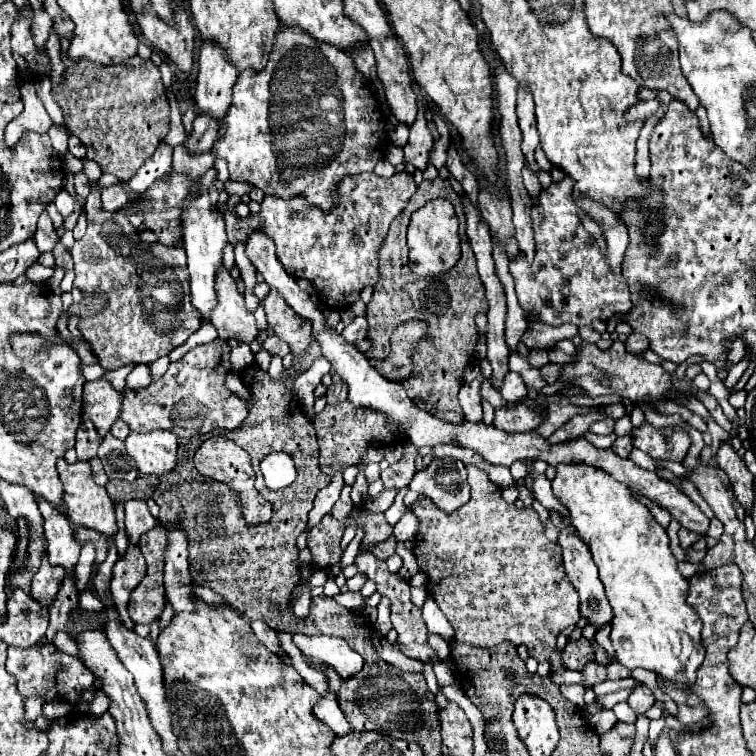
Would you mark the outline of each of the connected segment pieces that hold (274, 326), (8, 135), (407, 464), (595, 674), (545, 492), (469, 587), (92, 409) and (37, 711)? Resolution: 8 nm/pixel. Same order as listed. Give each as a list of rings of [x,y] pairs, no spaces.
[[[270,288],[262,302],[270,330],[290,344],[294,356],[302,354],[310,344],[312,322],[288,308],[288,302],[280,296],[280,292],[276,292],[276,288]]]
[[[26,84],[24,88],[20,88],[22,94],[22,102],[24,102],[24,110],[20,112],[20,116],[16,120],[12,120],[6,130],[4,130],[4,140],[8,146],[14,146],[20,136],[24,132],[38,132],[38,134],[46,134],[48,128],[52,126],[52,120],[48,116],[48,112],[44,110],[40,98],[36,96],[34,84]]]
[[[410,444],[408,448],[404,448],[402,460],[381,471],[380,478],[384,482],[386,490],[402,490],[410,484],[410,480],[414,476],[414,460],[418,454],[420,454],[420,450],[414,448],[414,444]]]
[[[589,662],[583,670],[584,677],[587,677],[583,681],[584,687],[592,687],[603,682],[607,679],[606,667],[595,662]]]
[[[528,460],[528,472],[534,476],[534,494],[536,494],[536,500],[546,508],[546,510],[558,510],[562,512],[564,516],[568,516],[568,512],[564,512],[564,506],[556,500],[556,496],[552,494],[552,488],[550,488],[550,480],[544,476],[544,474],[536,474],[532,470],[532,460]]]
[[[472,464],[466,466],[466,470],[470,500],[458,510],[450,514],[442,512],[428,498],[418,498],[410,506],[410,510],[420,518],[414,556],[420,570],[430,578],[428,592],[434,596],[438,608],[452,624],[458,640],[482,648],[494,648],[504,640],[516,646],[526,644],[530,656],[534,656],[538,662],[548,660],[550,652],[556,648],[558,634],[580,620],[580,598],[564,574],[560,546],[548,542],[538,514],[532,508],[524,508],[520,512],[516,506],[510,508],[510,504],[502,500],[500,488],[492,484],[484,470]]]
[[[94,380],[84,384],[84,416],[90,418],[96,430],[104,436],[118,418],[120,410],[120,392],[110,386],[106,380]]]
[[[32,697],[25,699],[24,715],[26,720],[34,722],[42,714],[42,707],[45,703],[44,698]]]

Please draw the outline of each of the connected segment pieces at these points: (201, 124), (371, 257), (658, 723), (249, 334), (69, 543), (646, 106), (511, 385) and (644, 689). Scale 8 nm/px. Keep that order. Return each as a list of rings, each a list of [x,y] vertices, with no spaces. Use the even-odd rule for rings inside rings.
[[[198,112],[190,138],[184,142],[184,146],[192,152],[208,152],[212,144],[218,140],[220,128],[222,128],[220,120],[214,120],[210,114]]]
[[[374,172],[344,176],[338,184],[338,192],[334,194],[336,204],[328,212],[308,202],[302,194],[294,198],[264,196],[260,212],[250,214],[244,220],[236,220],[236,214],[226,210],[226,234],[234,246],[238,240],[244,242],[248,232],[262,228],[268,236],[272,236],[284,270],[294,278],[310,280],[324,306],[344,310],[358,298],[364,286],[374,286],[378,282],[380,246],[388,234],[390,222],[404,210],[414,192],[416,184],[408,172],[398,172],[392,178],[380,178]]]
[[[665,713],[658,720],[652,720],[649,726],[648,742],[654,746],[665,724]]]
[[[222,266],[216,272],[216,306],[210,312],[210,322],[216,326],[218,336],[224,340],[238,338],[252,342],[258,336],[254,314],[244,308],[244,298],[236,290],[236,280]]]
[[[36,498],[36,500],[44,518],[44,538],[46,538],[48,560],[50,564],[60,564],[70,572],[76,566],[78,554],[80,554],[80,546],[76,544],[76,540],[72,540],[70,522],[48,500],[44,498]]]
[[[654,98],[654,100],[640,100],[632,106],[626,108],[624,112],[624,120],[648,120],[656,110],[660,108],[660,100]]]
[[[510,370],[508,376],[504,378],[500,394],[504,400],[512,400],[512,402],[518,402],[520,398],[524,398],[526,396],[526,384],[524,384],[522,376],[518,372]]]
[[[636,686],[630,692],[630,696],[628,696],[626,702],[630,704],[630,708],[636,714],[646,714],[652,708],[652,704],[654,704],[654,696],[652,696],[652,690],[648,686]]]

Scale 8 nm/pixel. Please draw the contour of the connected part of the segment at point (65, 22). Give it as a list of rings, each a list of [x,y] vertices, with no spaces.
[[[56,18],[52,28],[54,28],[54,34],[58,34],[60,38],[64,36],[72,37],[72,32],[74,32],[74,24],[70,18]]]

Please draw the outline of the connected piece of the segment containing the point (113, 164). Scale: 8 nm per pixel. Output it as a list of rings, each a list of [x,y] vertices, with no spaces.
[[[132,56],[132,60],[126,61],[124,66],[102,66],[81,59],[74,67],[66,68],[66,72],[62,74],[62,82],[52,88],[52,96],[64,112],[64,124],[68,132],[78,136],[86,146],[86,158],[98,162],[102,172],[114,174],[120,180],[130,180],[140,170],[140,166],[148,158],[152,158],[160,140],[168,134],[170,106],[164,94],[160,70],[152,60],[144,60],[140,56]]]

